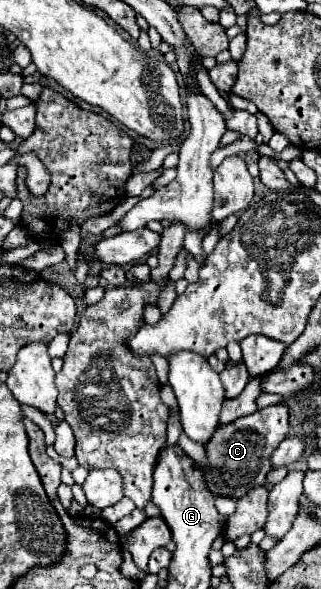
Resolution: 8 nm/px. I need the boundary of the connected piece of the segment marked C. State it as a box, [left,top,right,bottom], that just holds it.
[203,405,289,497]

